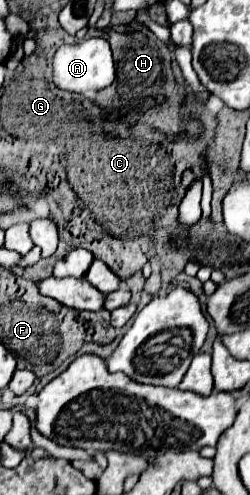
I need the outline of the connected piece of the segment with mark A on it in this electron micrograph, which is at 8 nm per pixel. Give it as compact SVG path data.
M100 35L100 37L82 39L76 45L62 45L54 55L52 77L54 77L56 87L64 91L72 91L72 93L88 93L94 89L108 87L116 77L116 69L114 69L112 51L106 37Z

